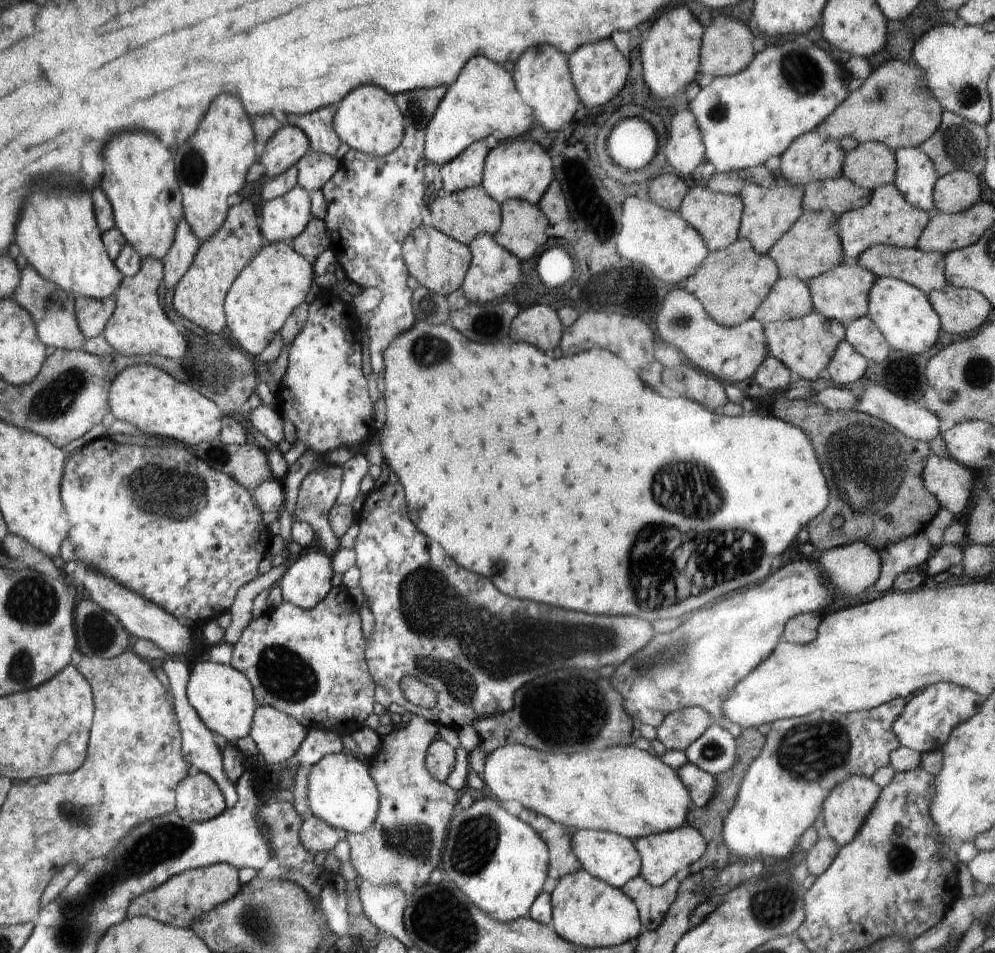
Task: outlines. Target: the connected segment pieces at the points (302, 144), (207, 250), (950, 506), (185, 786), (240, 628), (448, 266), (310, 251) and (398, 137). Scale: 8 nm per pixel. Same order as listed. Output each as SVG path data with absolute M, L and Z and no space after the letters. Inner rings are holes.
M284 123L266 143L260 156L265 174L270 178L284 174L288 168L295 166L310 148L309 138L301 128Z
M241 201L228 209L224 224L207 241L200 244L190 268L175 286L173 310L207 332L223 334L227 332L225 318L225 296L238 274L248 266L262 246L263 234L260 218L256 216L254 204Z
M930 451L922 472L926 490L956 518L962 515L973 490L972 472L954 459L944 458Z
M190 771L176 787L175 800L174 812L190 822L216 818L227 809L219 786L203 772Z
M289 559L285 564L282 563L278 567L271 568L267 573L258 575L256 580L246 582L240 588L239 593L236 594L235 601L229 608L232 622L226 628L223 643L234 644L240 638L246 626L252 622L252 606L256 596L267 588L272 589L272 586L286 574L286 570L288 570L292 561L293 559Z
M418 226L412 230L402 244L402 256L410 275L432 292L447 296L462 286L462 281L470 268L472 254L462 242L442 234L433 226Z
M313 217L304 232L290 242L292 248L312 265L322 252L330 248L330 234L324 219Z
M362 86L344 97L337 106L333 127L338 138L351 149L373 157L386 156L402 142L406 122L394 95L374 86Z

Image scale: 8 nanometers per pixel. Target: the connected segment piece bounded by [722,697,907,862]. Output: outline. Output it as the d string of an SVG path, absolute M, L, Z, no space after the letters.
M895 698L878 708L856 711L848 714L832 712L811 712L810 716L778 719L772 722L765 736L762 752L748 767L736 804L726 815L722 825L722 836L733 861L748 861L754 858L776 858L788 862L794 846L807 828L813 826L817 816L823 811L823 802L833 788L854 775L871 776L889 764L890 753L901 744L892 732L892 722L902 714L906 700Z

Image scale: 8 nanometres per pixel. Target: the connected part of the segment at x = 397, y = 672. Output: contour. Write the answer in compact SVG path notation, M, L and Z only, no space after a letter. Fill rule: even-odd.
M400 481L396 484L385 483L366 493L356 523L358 538L354 550L356 566L360 570L360 588L376 621L372 636L366 640L364 656L377 688L375 700L385 709L390 704L400 704L413 715L458 731L481 718L512 710L514 694L520 686L528 684L536 676L554 672L554 652L556 670L598 670L602 666L608 666L611 670L642 650L655 634L651 622L640 618L590 616L544 604L538 608L536 602L504 596L489 578L462 568L446 552L442 552L442 546L429 540L414 526L408 516L405 492ZM406 676L434 688L438 696L434 708L422 708L406 700L400 688L400 682Z

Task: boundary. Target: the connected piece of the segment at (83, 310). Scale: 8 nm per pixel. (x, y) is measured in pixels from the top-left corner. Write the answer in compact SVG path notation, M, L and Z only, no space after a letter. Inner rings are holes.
M116 293L104 300L75 296L79 326L87 339L103 334L107 322L114 316L115 298Z

